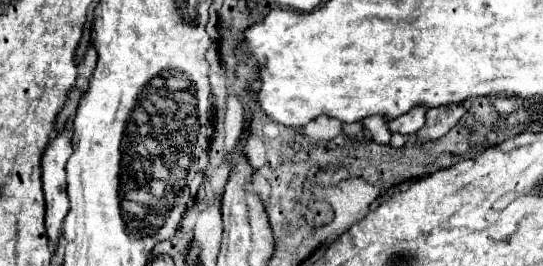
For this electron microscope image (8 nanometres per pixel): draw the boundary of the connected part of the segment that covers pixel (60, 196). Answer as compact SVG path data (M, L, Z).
M72 130L60 132L44 150L42 156L42 184L46 196L46 232L48 240L58 248L60 228L64 216L70 210L68 194L66 194L66 160L72 154L70 146Z

